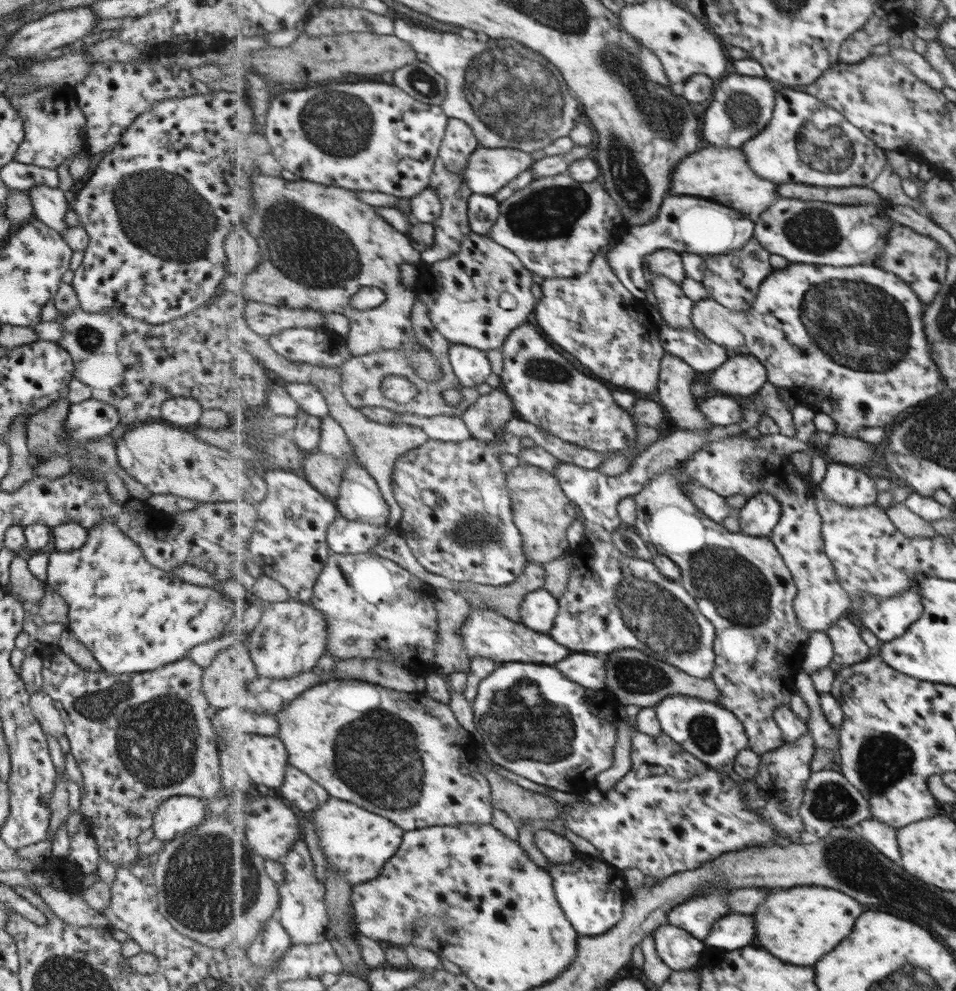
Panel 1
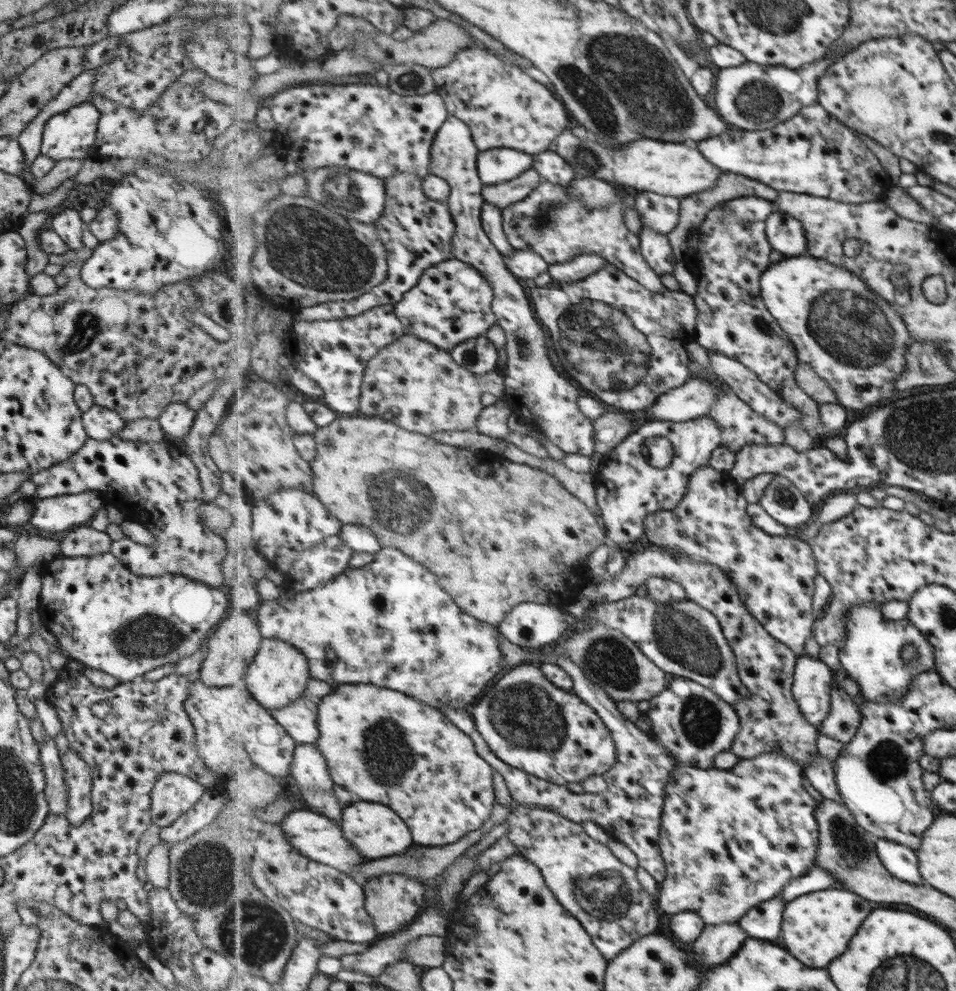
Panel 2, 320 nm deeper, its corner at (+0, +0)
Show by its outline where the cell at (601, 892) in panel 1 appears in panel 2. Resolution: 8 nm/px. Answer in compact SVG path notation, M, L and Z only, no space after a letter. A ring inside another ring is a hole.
M515 805L507 818L508 833L506 837L519 849L519 852L533 862L544 874L549 888L556 893L556 897L565 905L566 909L587 929L597 949L601 948L603 956L612 961L616 956L645 936L653 935L659 928L658 901L637 880L637 870L623 861L619 861L613 854L612 848L593 840L585 831L582 824L573 822L552 808L533 808L529 805Z

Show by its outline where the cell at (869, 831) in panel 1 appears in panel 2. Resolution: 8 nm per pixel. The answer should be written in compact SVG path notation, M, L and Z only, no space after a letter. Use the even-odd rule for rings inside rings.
M877 839L875 847L889 873L897 878L909 880L911 884L923 884L917 872L917 858L913 850L886 839Z

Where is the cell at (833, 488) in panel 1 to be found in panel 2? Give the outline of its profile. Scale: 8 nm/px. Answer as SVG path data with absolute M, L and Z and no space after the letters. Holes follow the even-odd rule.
M709 465L701 467L691 475L689 488L685 498L673 510L661 510L649 515L646 519L646 536L650 544L660 546L665 552L680 552L684 556L691 556L692 560L701 564L708 561L719 568L723 568L728 576L736 583L753 616L764 624L769 634L777 637L792 648L797 656L805 655L807 640L815 638L815 624L813 594L815 594L815 576L820 574L812 543L794 536L773 536L761 530L749 516L744 488L734 478L723 471L717 471Z

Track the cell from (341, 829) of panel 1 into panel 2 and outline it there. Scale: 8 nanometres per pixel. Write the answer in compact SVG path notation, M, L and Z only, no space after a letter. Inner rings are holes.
M355 799L347 806L343 810L341 828L344 829L349 842L354 844L368 861L406 853L415 844L412 830L388 805Z

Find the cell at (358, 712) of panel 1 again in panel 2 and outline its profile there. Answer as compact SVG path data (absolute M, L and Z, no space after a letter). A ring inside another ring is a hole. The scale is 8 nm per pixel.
M345 684L335 687L331 694L322 698L318 707L318 725L321 731L319 740L315 743L325 755L333 780L339 786L348 790L355 799L367 800L388 805L412 830L414 843L427 847L443 847L456 844L465 839L469 833L484 827L492 819L493 808L496 807L495 782L493 782L493 767L485 757L477 752L475 741L469 733L461 730L443 711L429 706L407 693L390 688L379 688L373 684Z

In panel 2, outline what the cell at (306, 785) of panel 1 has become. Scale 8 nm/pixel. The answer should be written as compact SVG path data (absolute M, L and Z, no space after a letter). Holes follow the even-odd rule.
M317 744L298 745L291 775L299 786L308 789L332 791L336 783L331 776L327 759Z

